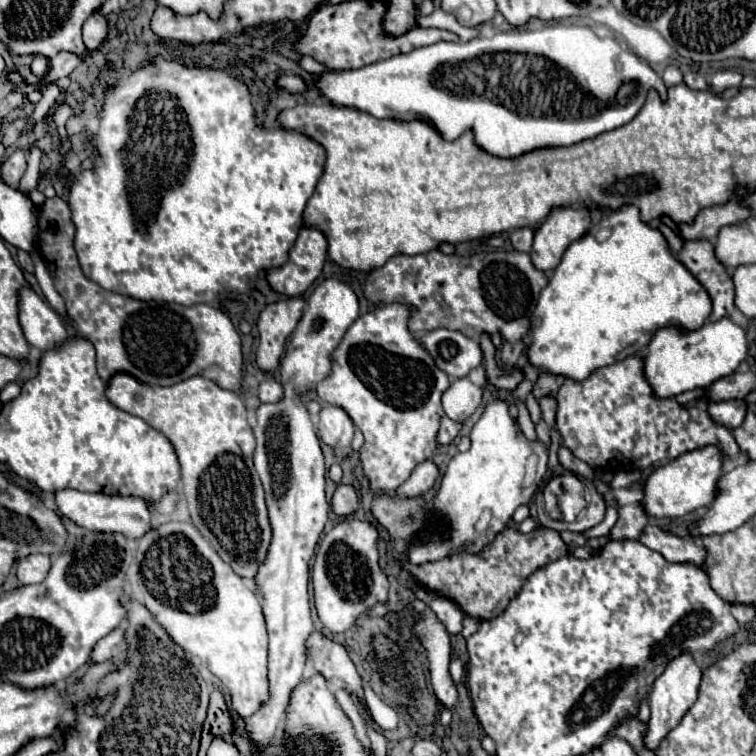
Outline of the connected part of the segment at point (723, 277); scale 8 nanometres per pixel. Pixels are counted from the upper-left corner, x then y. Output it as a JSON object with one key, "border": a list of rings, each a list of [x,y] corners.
{"border":[[[686,241],[682,251],[676,255],[678,261],[706,287],[712,299],[712,313],[708,321],[730,317],[734,307],[734,285],[728,269],[714,257],[710,241]]]}

